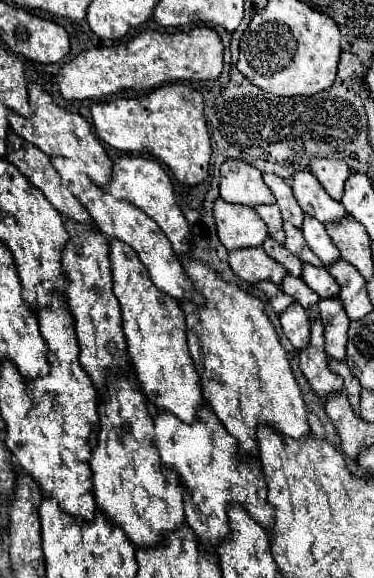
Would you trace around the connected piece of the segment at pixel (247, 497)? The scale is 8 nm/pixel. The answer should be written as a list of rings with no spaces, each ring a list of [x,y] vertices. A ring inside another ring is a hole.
[[[208,405],[198,407],[194,423],[182,423],[176,415],[160,411],[154,417],[154,445],[160,453],[162,465],[176,471],[182,483],[182,509],[184,523],[190,525],[206,547],[218,547],[228,535],[226,507],[232,503],[242,505],[254,521],[258,521],[266,531],[274,527],[274,509],[266,499],[266,477],[262,477],[262,467],[256,457],[240,455],[238,441],[224,429],[214,411]]]

